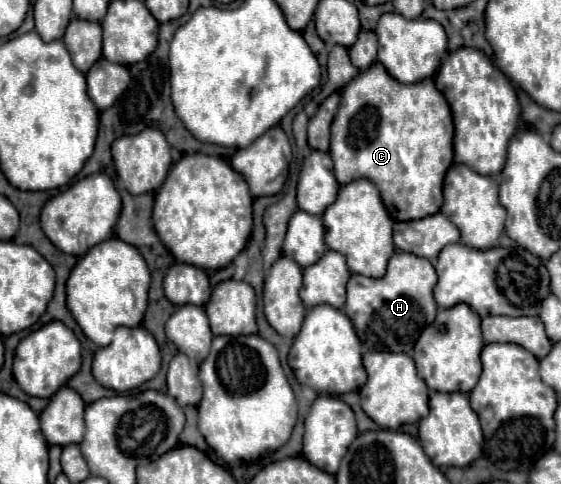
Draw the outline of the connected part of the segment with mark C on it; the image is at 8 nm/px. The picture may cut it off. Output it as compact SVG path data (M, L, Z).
M373 63L341 91L341 105L331 125L329 155L341 185L353 179L369 179L377 185L393 221L411 221L433 215L443 203L443 179L453 163L453 119L447 99L437 91L433 79L403 85L393 79L381 63Z

